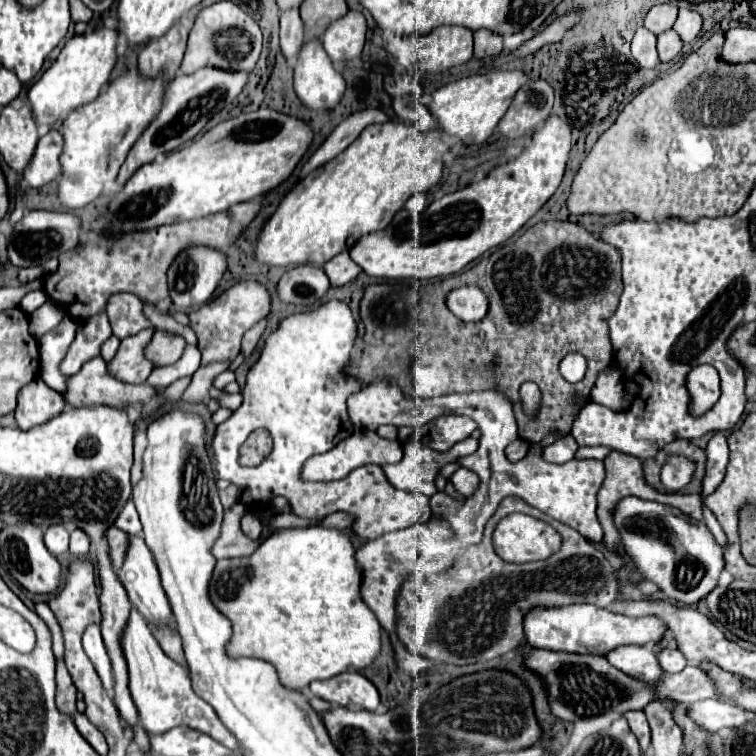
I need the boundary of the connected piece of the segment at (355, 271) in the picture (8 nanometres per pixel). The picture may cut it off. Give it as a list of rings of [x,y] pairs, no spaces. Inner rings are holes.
[[[342,252],[324,264],[324,272],[330,278],[332,286],[344,286],[360,274],[360,266],[348,256],[348,252]]]

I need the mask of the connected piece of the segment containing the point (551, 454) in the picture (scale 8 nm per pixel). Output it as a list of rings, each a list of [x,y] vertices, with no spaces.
[[[566,436],[566,438],[558,438],[554,444],[544,448],[544,458],[548,462],[566,462],[572,460],[574,454],[578,450],[578,442],[574,440],[574,436]]]

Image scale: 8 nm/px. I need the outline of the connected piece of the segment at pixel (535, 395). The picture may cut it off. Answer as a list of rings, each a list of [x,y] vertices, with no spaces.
[[[534,382],[522,384],[520,402],[522,402],[522,408],[524,408],[526,416],[530,416],[530,418],[536,416],[538,408],[540,408],[540,400],[542,400],[542,392],[540,392],[540,388]]]

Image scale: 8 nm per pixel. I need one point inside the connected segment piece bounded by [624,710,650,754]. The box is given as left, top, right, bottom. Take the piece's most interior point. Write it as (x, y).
(637, 720)

